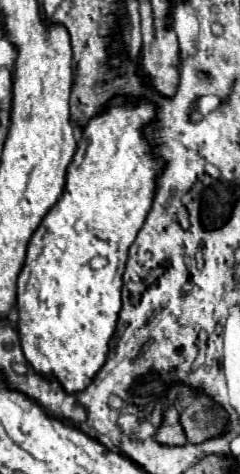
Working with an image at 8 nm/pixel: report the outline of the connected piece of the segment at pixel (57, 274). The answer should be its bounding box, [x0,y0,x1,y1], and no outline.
[17,98,161,394]

